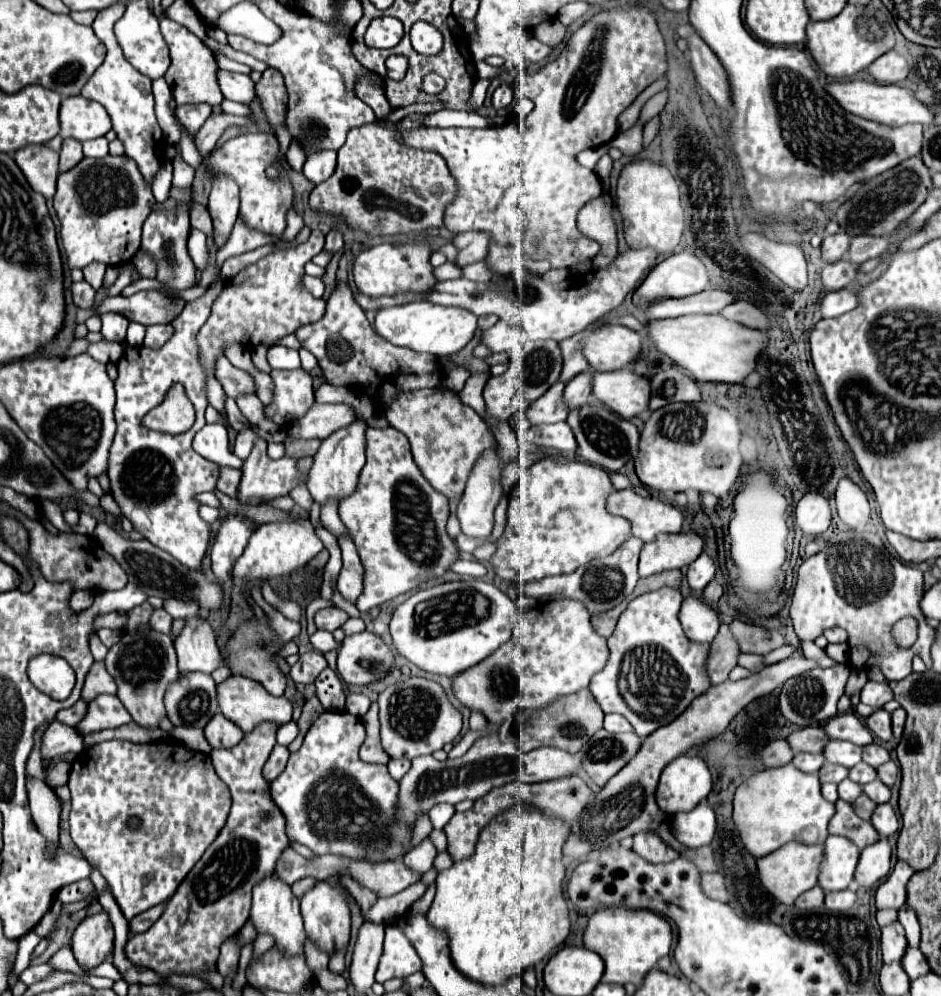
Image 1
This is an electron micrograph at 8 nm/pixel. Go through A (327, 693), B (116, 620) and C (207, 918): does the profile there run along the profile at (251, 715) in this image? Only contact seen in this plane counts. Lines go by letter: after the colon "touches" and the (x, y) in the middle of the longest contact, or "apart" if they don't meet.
A: apart
B: apart
C: touches (261, 725)

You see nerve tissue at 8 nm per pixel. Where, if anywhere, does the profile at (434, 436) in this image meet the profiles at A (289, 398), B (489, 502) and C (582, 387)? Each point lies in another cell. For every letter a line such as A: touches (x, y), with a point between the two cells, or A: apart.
A: apart
B: touches (472, 468)
C: apart

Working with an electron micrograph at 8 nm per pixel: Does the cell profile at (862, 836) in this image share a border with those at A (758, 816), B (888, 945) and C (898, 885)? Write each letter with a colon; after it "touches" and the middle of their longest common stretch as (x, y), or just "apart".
A: touches (830, 819)
B: apart
C: apart

